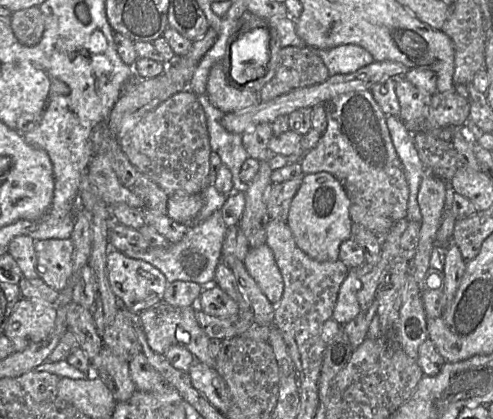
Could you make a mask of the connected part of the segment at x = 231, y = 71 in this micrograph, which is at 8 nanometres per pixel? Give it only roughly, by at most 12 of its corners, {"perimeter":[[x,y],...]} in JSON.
{"perimeter":[[263,20],[229,46],[227,80],[255,81],[267,72],[271,32]]}

